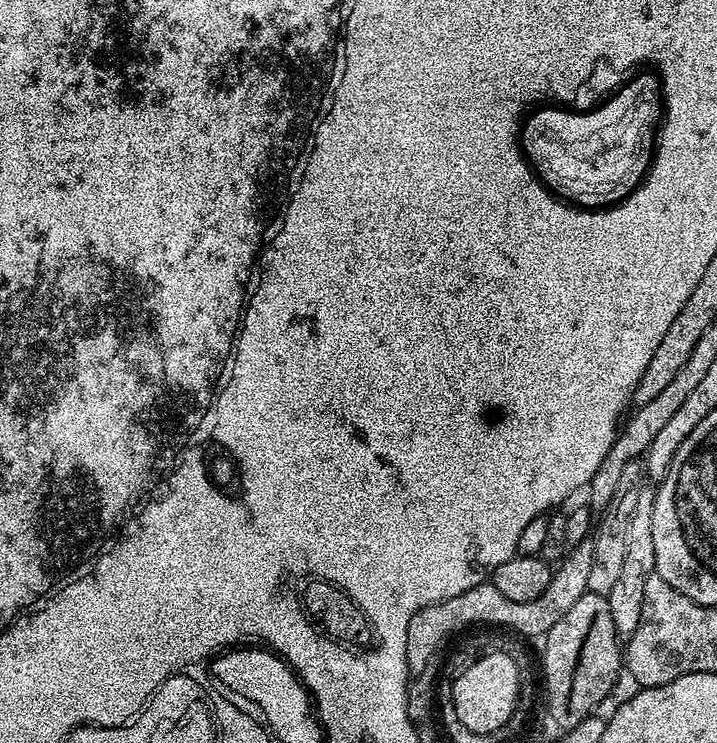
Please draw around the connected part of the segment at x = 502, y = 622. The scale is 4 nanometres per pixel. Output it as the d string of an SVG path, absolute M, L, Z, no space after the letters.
M591 537L584 539L582 542L573 545L561 559L561 562L555 567L550 585L546 586L546 590L529 602L515 602L506 597L502 590L498 590L490 580L487 580L483 588L478 588L478 592L470 592L468 596L456 598L454 608L460 612L462 616L460 620L466 627L474 626L474 624L492 624L494 626L508 626L514 631L524 636L543 637L545 633L554 626L558 619L566 614L570 607L574 606L578 598L587 592L591 563L594 560L594 546Z

